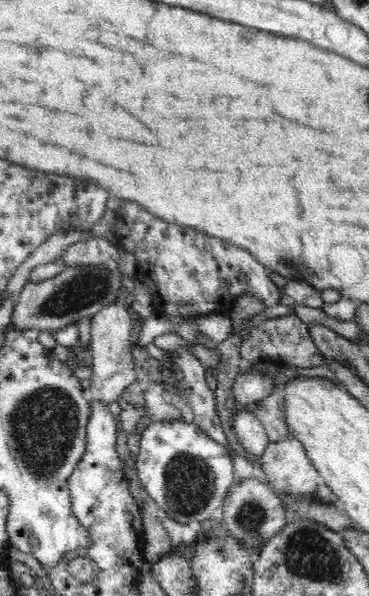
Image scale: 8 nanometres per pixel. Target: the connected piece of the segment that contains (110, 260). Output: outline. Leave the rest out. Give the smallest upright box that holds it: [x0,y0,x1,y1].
[61,238,118,271]

